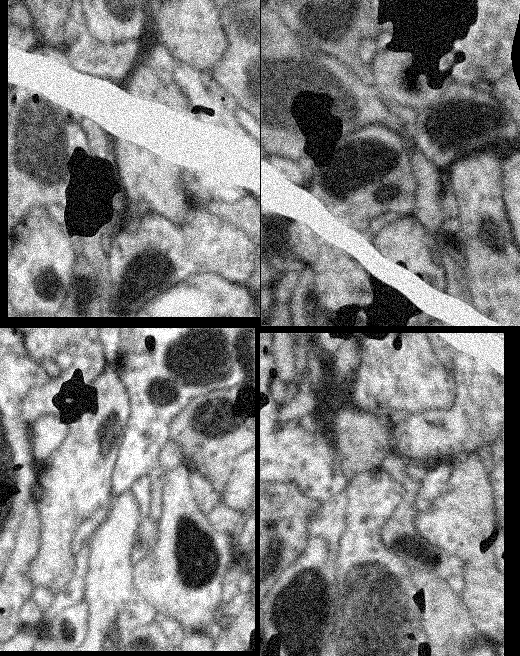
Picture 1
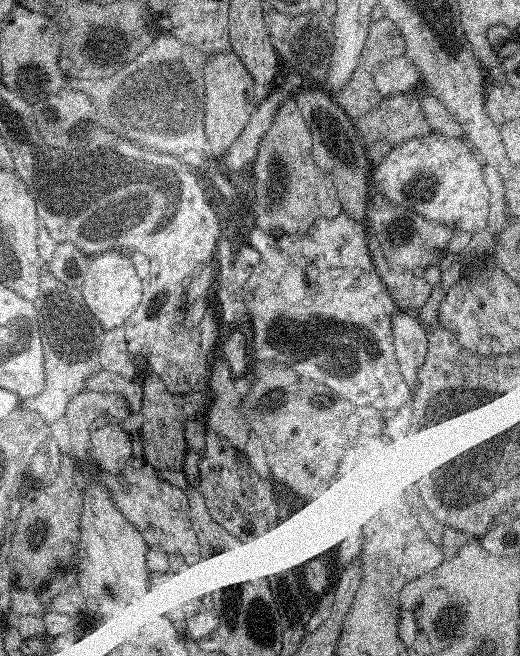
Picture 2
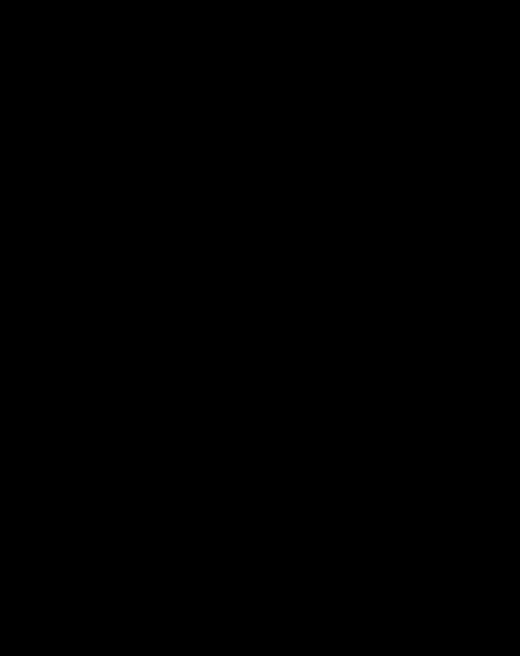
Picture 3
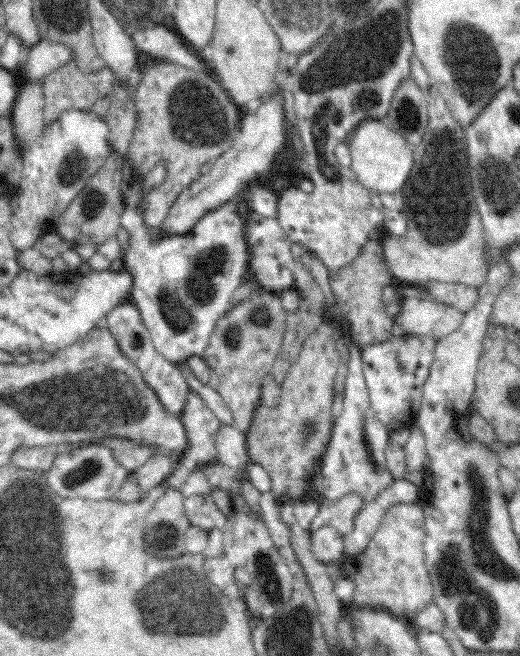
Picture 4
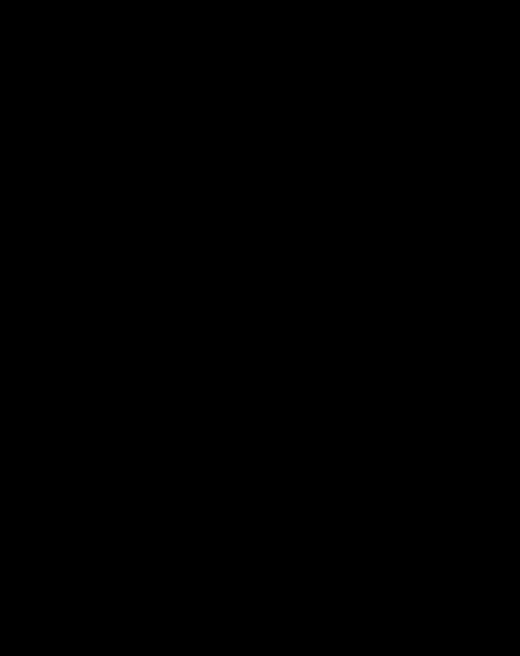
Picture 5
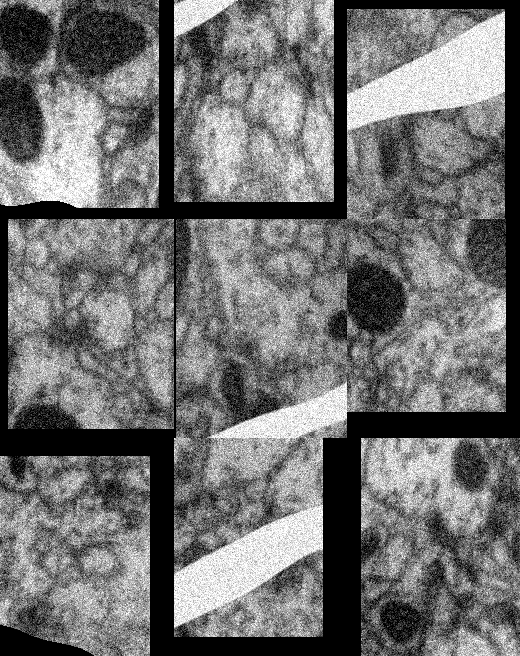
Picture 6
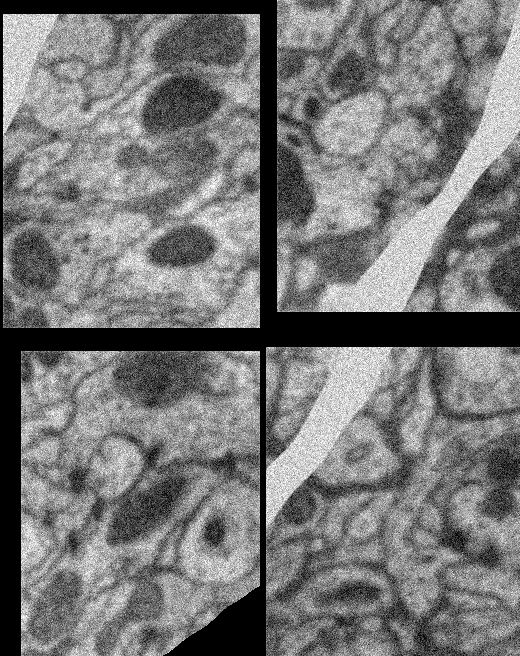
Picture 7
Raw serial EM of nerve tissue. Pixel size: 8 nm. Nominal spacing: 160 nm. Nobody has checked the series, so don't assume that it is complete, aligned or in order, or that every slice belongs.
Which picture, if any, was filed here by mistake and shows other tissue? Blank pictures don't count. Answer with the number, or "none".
6

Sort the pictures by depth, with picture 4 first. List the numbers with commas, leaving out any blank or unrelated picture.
4, 2, 7, 1

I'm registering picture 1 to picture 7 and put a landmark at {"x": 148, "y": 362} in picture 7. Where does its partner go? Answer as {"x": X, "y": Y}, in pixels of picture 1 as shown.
{"x": 103, "y": 485}

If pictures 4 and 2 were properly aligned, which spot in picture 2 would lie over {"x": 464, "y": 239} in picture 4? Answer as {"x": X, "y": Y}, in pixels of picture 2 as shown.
{"x": 73, "y": 358}

